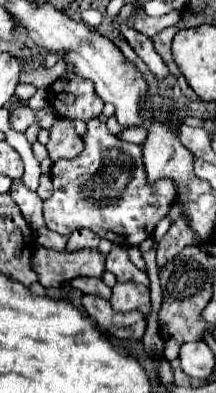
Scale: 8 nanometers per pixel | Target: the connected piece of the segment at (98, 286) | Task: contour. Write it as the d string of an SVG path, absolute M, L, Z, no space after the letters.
M75 277L71 281L71 287L79 289L85 295L97 295L103 299L111 297L111 289L101 281L101 277Z

